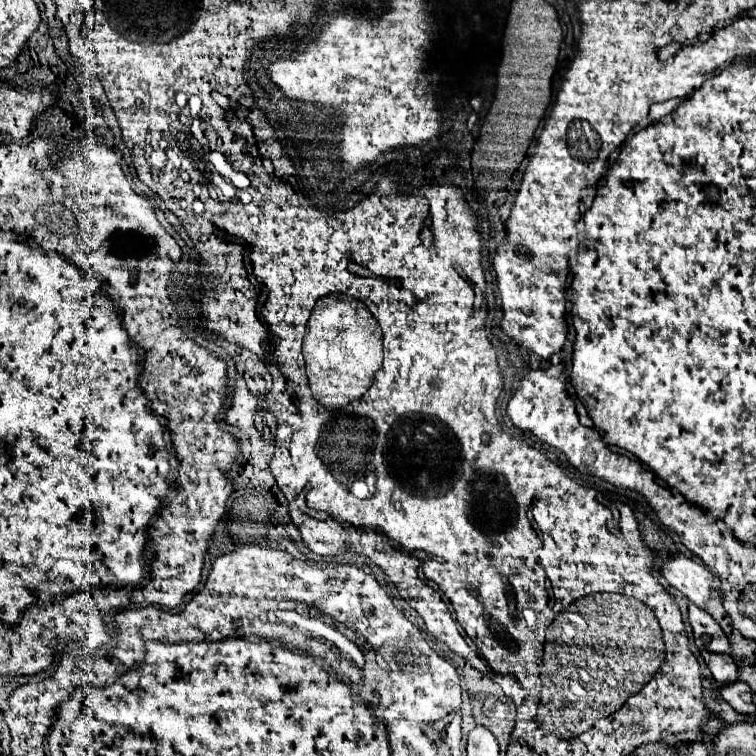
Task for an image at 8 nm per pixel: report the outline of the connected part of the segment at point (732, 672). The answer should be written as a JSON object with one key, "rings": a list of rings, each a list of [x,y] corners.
{"rings":[[[700,651],[700,655],[706,661],[706,665],[712,671],[718,685],[724,685],[724,683],[730,683],[730,681],[738,679],[738,667],[736,667],[736,663],[730,655],[712,653],[712,651]]]}

